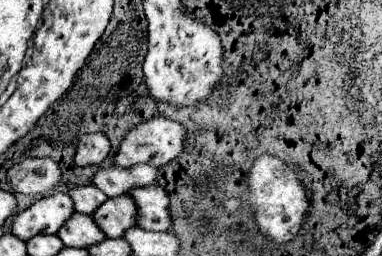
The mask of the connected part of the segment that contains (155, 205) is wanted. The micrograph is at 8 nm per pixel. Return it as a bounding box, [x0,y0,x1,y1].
[128,185,170,231]

